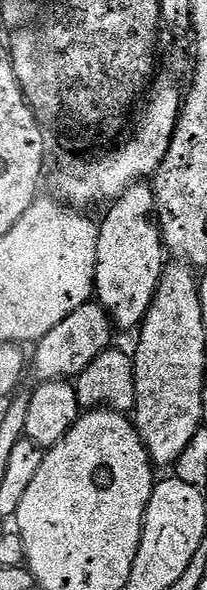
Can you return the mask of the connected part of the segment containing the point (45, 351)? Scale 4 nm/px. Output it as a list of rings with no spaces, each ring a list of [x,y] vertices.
[[[89,302],[72,311],[59,325],[48,331],[48,334],[44,334],[42,340],[35,345],[32,368],[34,364],[36,380],[73,381],[101,352],[111,347],[110,328],[112,329],[111,318],[97,302]]]

